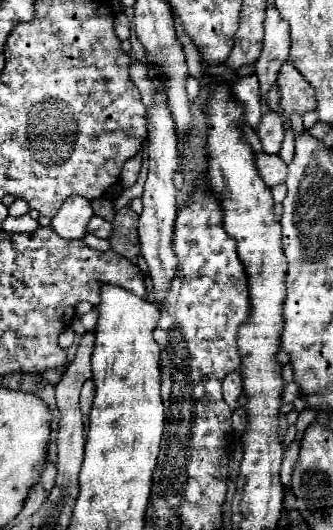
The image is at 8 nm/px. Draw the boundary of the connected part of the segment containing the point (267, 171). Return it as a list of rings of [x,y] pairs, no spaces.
[[[265,152],[257,154],[257,166],[267,186],[281,184],[287,178],[287,164],[281,160],[279,154],[265,154]]]

